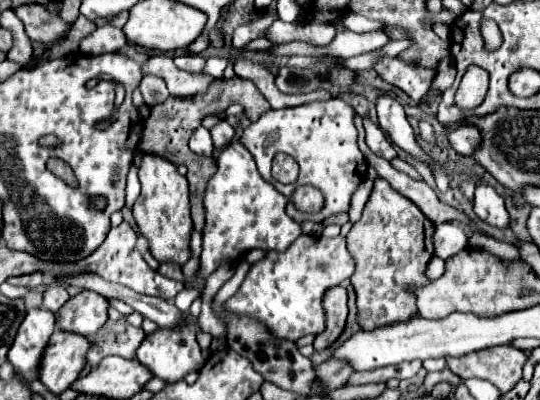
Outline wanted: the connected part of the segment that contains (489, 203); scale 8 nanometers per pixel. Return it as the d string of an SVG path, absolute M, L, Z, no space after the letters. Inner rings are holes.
M483 183L477 185L473 209L479 219L487 221L493 227L499 227L499 229L509 227L509 213L503 205L503 197L493 187L483 185Z

